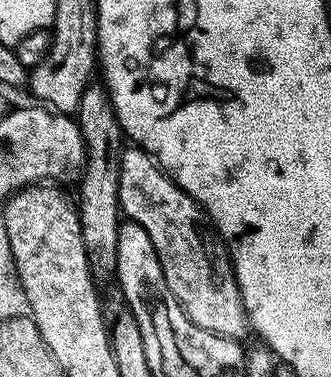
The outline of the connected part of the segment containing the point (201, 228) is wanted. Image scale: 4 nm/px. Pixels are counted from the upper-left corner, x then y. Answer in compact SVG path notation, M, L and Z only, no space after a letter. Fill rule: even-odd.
M139 147L128 148L120 154L123 216L146 227L146 235L154 242L154 251L158 251L158 263L162 263L162 275L166 275L168 289L180 300L188 318L206 333L243 338L250 326L224 242L212 228L200 204L172 181L156 158Z

